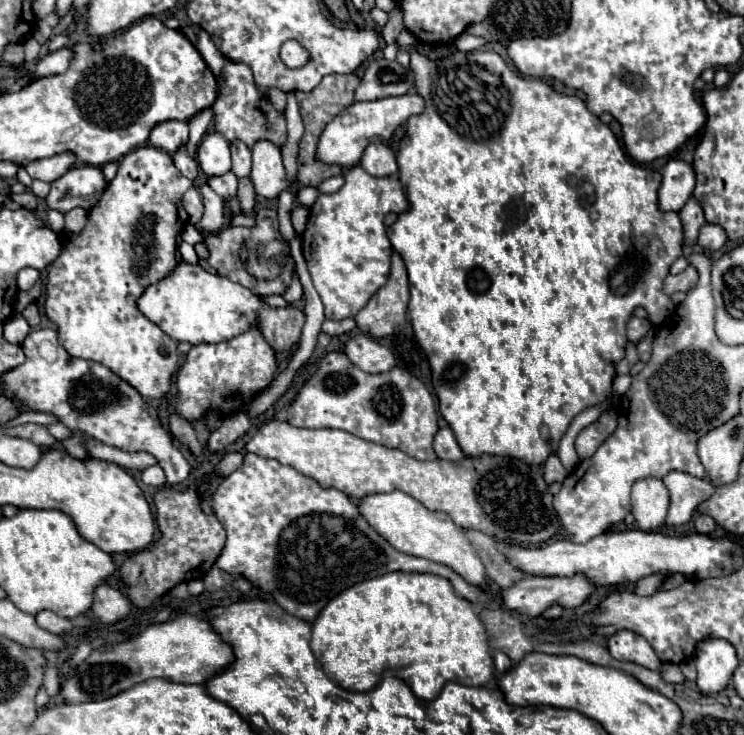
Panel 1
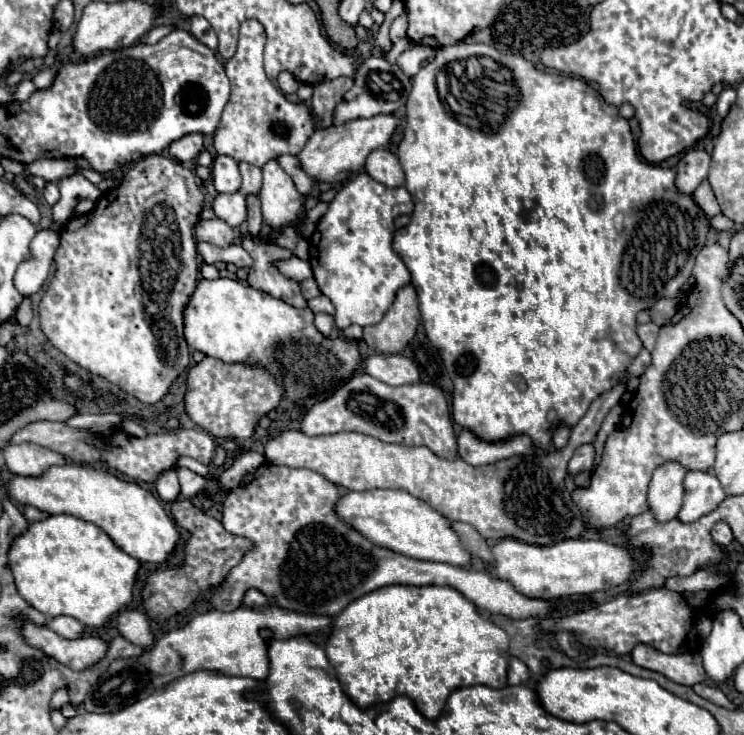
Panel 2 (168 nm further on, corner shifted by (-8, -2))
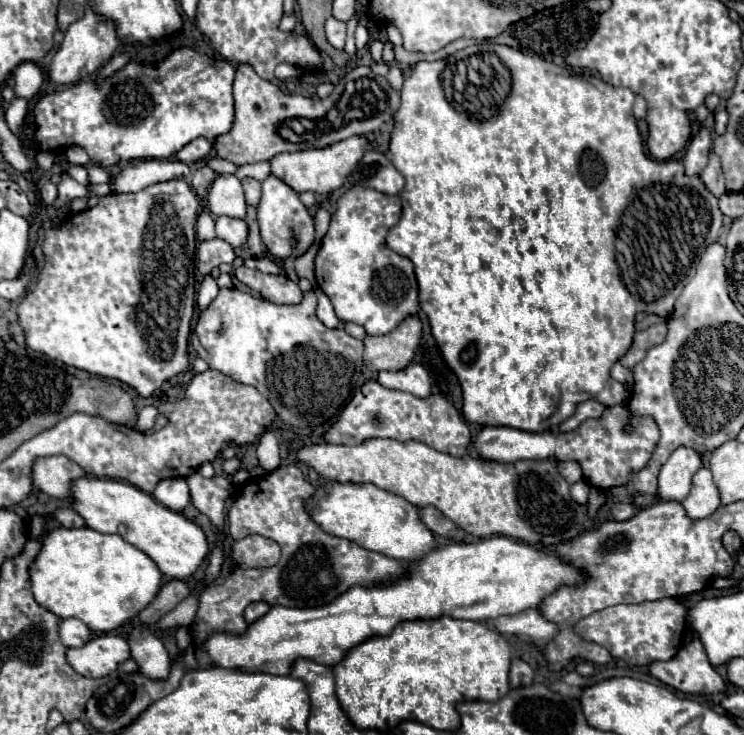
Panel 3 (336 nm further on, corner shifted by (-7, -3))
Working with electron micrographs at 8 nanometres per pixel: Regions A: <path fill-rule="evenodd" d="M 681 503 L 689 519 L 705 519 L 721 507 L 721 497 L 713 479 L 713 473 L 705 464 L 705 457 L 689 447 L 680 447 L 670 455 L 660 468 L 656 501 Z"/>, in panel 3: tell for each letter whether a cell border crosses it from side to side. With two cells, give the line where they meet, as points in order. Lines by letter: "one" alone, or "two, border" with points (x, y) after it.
A: two, border (704, 463), (691, 477), (691, 489), (681, 502)

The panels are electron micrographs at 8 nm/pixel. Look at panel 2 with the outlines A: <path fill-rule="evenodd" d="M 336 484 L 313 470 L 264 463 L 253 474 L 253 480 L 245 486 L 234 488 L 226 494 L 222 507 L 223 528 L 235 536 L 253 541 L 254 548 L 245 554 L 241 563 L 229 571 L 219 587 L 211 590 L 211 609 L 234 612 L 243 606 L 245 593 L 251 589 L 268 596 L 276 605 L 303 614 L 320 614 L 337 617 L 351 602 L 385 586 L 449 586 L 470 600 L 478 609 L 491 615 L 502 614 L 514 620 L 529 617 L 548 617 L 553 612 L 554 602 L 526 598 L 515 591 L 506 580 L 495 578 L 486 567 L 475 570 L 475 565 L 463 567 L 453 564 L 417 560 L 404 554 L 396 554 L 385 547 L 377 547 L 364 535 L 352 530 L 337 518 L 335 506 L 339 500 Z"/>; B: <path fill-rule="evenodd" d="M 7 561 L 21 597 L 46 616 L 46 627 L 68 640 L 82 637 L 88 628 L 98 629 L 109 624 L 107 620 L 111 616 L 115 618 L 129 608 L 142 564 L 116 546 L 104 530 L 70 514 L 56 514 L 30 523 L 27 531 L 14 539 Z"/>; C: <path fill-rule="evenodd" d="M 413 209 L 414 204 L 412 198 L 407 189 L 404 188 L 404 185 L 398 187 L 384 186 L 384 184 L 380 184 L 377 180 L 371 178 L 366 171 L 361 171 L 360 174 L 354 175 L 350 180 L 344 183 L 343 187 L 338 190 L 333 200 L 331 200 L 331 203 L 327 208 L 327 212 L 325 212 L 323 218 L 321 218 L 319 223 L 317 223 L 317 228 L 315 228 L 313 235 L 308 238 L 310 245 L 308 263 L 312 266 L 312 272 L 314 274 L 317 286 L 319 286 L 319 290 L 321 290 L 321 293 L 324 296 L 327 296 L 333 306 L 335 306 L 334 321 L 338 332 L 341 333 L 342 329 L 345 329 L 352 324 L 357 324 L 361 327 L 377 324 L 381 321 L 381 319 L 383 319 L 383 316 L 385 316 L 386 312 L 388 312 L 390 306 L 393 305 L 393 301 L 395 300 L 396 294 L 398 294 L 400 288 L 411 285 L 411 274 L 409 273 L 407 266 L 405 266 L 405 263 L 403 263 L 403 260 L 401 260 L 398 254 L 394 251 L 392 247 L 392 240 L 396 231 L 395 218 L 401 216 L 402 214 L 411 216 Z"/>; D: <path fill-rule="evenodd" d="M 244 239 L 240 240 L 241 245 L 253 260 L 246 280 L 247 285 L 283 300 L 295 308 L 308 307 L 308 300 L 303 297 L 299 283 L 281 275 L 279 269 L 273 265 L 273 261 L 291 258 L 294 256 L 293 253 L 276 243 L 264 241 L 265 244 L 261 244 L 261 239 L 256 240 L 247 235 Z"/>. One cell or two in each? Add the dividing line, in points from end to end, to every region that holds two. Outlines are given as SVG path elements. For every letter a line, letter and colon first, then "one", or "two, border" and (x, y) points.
A: one
B: two, border (48, 619), (55, 615), (69, 615), (76, 618), (87, 628)
C: one
D: one

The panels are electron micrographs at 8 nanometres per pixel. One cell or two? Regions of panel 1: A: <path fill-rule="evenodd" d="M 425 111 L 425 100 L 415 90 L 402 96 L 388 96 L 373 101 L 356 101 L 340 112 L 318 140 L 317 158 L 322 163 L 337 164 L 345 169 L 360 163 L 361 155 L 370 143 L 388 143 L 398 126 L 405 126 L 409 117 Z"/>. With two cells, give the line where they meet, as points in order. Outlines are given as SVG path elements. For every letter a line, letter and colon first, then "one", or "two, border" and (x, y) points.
A: one

